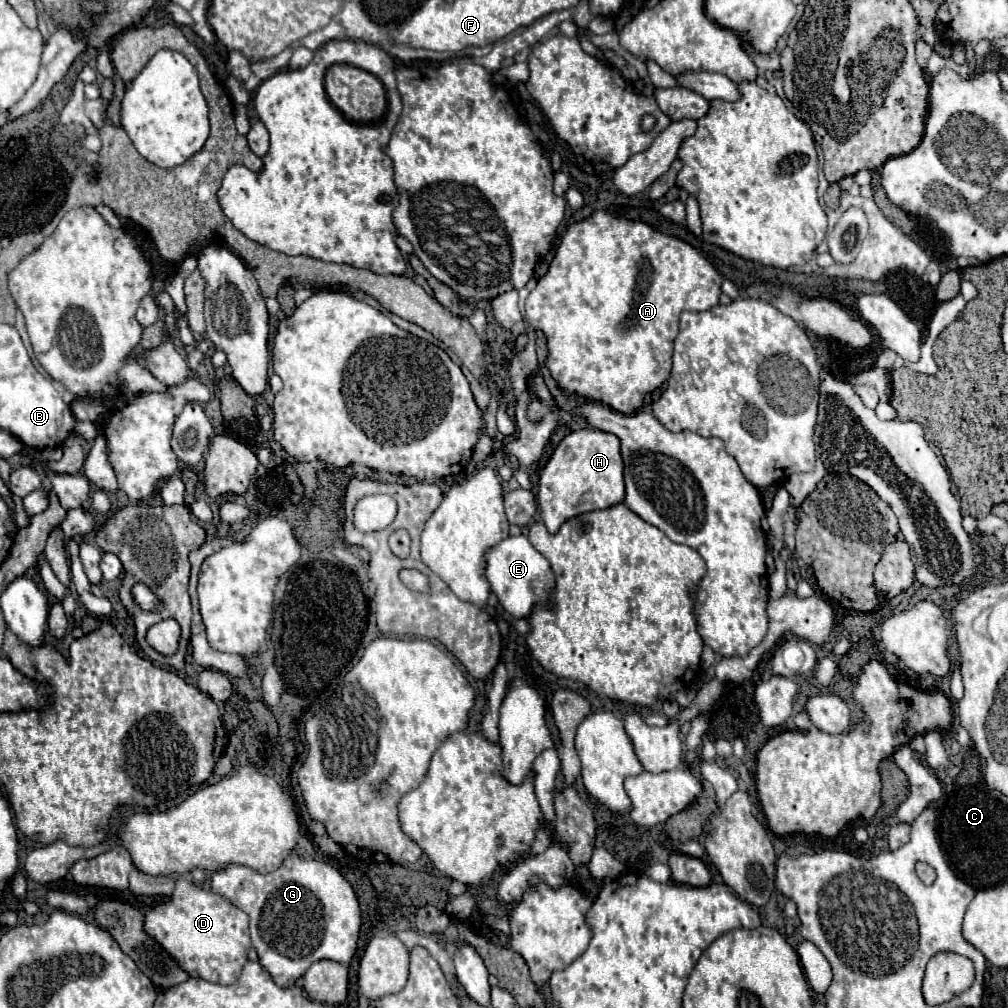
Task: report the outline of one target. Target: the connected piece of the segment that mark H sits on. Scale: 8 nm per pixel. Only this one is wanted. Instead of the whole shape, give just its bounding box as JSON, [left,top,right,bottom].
[538,428,624,532]

